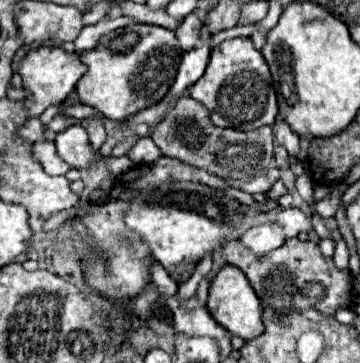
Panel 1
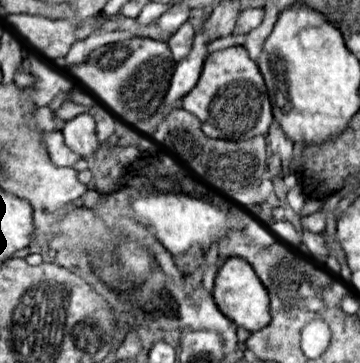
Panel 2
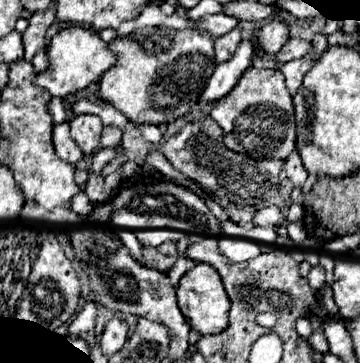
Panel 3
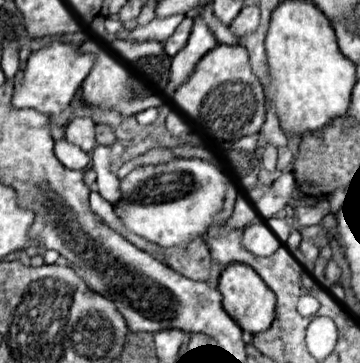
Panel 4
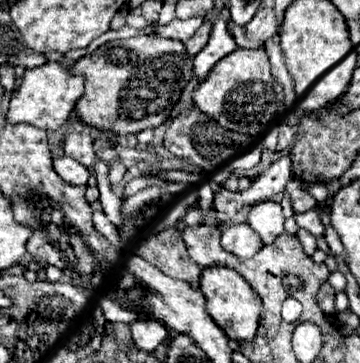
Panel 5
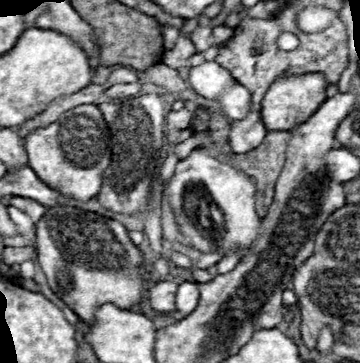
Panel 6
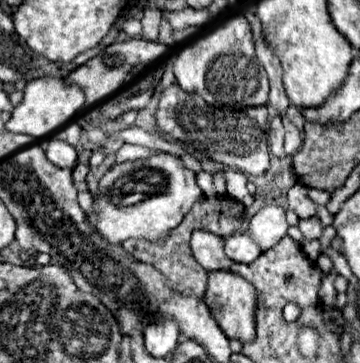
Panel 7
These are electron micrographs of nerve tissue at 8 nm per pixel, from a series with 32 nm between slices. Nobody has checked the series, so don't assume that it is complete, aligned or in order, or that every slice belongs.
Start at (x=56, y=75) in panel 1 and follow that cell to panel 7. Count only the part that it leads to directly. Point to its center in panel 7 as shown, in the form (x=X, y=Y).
(x=49, y=107)

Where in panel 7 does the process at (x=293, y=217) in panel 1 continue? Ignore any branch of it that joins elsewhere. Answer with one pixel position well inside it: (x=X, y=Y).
(x=268, y=226)

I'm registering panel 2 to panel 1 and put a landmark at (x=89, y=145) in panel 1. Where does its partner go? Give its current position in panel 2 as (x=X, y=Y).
(x=96, y=135)

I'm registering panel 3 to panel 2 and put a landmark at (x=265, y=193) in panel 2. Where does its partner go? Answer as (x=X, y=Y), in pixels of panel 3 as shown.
(x=269, y=217)

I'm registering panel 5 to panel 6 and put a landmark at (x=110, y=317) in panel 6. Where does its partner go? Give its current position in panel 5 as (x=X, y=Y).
(x=69, y=91)

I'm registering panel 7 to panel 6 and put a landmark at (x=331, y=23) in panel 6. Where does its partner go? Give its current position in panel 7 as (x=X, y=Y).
(x=301, y=359)

